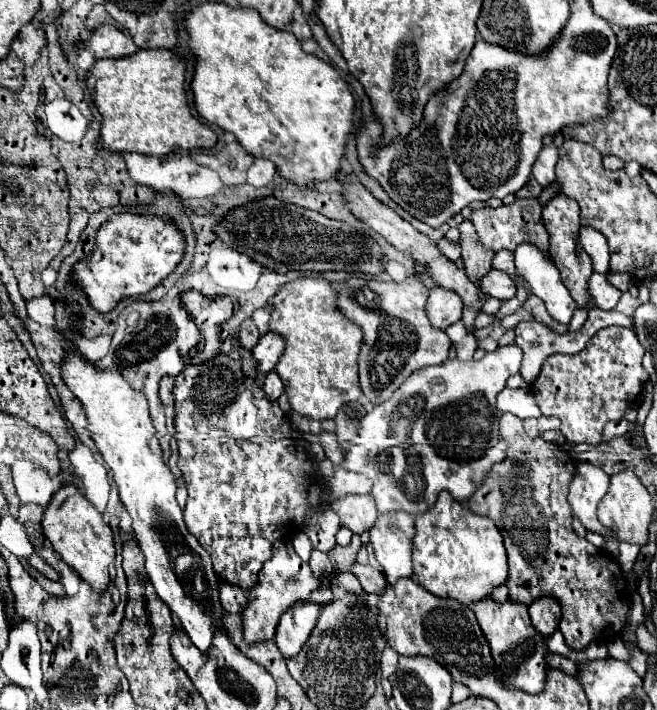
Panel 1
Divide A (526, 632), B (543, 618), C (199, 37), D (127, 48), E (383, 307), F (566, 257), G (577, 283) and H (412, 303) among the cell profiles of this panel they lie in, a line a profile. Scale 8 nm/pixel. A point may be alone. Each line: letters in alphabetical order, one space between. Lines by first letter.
A
B
C
D
E H
F G

